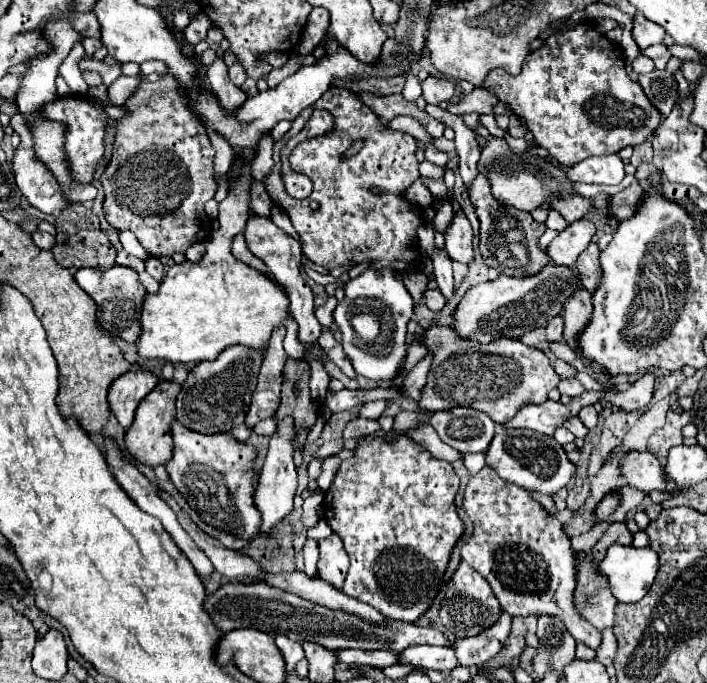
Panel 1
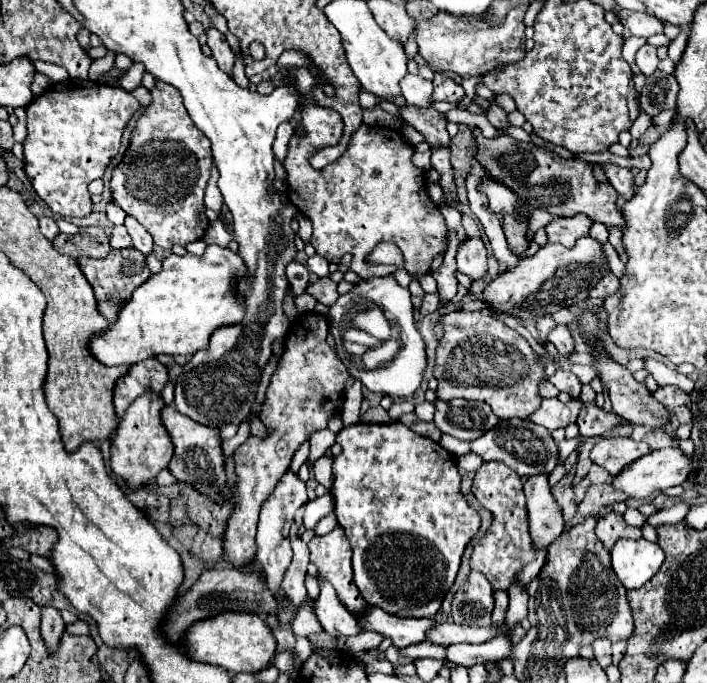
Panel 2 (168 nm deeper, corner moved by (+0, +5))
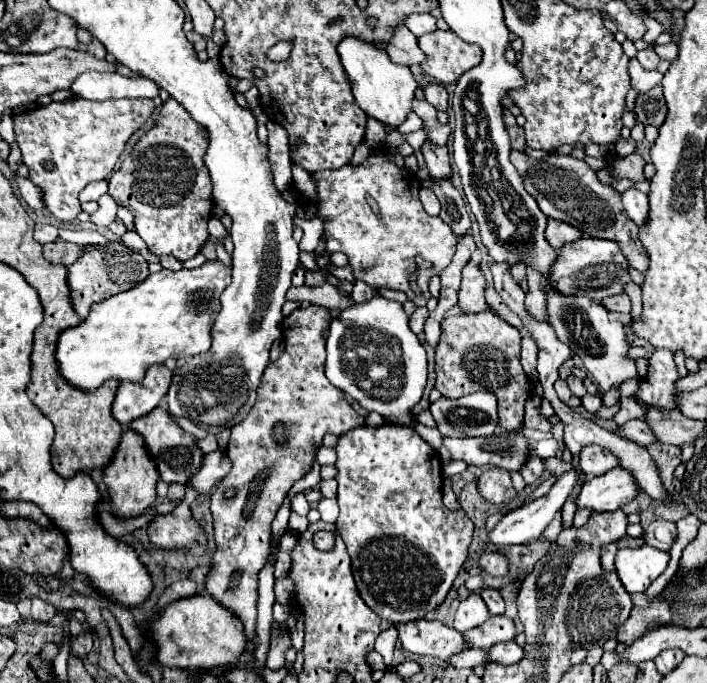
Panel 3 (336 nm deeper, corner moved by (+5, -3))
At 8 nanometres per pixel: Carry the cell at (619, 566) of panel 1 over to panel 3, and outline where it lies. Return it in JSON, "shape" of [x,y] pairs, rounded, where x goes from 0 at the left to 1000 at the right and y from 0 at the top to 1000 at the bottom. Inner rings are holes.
{"shape":[[[909,798],[904,804],[876,804],[870,816],[873,842],[887,868],[912,868],[915,859],[943,833],[946,810]]]}

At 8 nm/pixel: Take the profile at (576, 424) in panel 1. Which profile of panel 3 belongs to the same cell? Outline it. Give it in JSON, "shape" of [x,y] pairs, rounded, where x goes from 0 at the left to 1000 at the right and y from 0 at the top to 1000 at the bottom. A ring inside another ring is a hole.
{"shape":[[[909,611],[887,616],[881,628],[873,628],[873,634],[884,637],[887,643],[893,643],[893,646],[898,646],[904,652],[924,652],[924,649],[929,649],[929,640],[924,637],[924,628],[918,625],[918,619]]]}

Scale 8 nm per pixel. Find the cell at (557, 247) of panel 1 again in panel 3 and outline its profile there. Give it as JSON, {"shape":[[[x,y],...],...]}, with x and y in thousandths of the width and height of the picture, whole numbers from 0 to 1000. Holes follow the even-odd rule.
{"shape":[[[777,321],[771,344],[774,344],[774,353],[788,365],[793,365],[799,356],[808,356],[808,353],[816,353],[825,347],[825,341],[816,338],[816,332],[805,329],[805,327],[793,327],[788,321]]]}

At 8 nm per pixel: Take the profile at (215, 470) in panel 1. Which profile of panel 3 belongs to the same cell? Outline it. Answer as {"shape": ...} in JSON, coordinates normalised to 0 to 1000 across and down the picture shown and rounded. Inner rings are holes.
{"shape":[[[219,596],[211,608],[191,613],[185,622],[180,622],[185,631],[202,637],[205,643],[205,654],[214,666],[214,672],[219,675],[222,687],[225,687],[225,698],[233,707],[264,707],[270,701],[270,695],[276,695],[284,684],[287,675],[287,663],[276,649],[276,640],[262,634],[242,611],[233,599]]]}

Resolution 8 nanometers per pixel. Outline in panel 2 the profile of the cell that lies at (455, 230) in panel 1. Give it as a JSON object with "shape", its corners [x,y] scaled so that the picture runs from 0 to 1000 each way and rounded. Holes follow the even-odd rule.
{"shape":[[[659,347],[645,370],[648,397],[662,403],[665,408],[679,408],[687,400],[687,365],[679,347]]]}

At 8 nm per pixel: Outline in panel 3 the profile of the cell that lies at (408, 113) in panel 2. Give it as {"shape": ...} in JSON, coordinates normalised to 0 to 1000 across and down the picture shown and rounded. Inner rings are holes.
{"shape":[[[598,209],[595,224],[604,236],[607,259],[615,265],[635,262],[638,256],[638,239],[635,239],[635,221],[632,215],[610,215],[610,209]]]}

